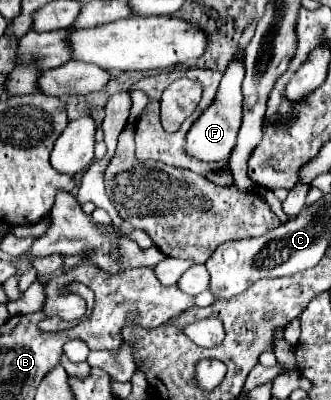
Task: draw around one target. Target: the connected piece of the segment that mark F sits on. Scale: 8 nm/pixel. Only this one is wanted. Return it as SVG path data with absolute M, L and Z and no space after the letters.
M243 59L231 61L227 71L223 73L219 91L213 99L213 103L201 113L201 117L193 123L193 127L187 133L187 153L195 159L203 161L221 161L229 159L229 153L233 151L237 131L241 127L241 107L243 107L243 95L241 95L241 81L243 81L245 69L243 69Z

